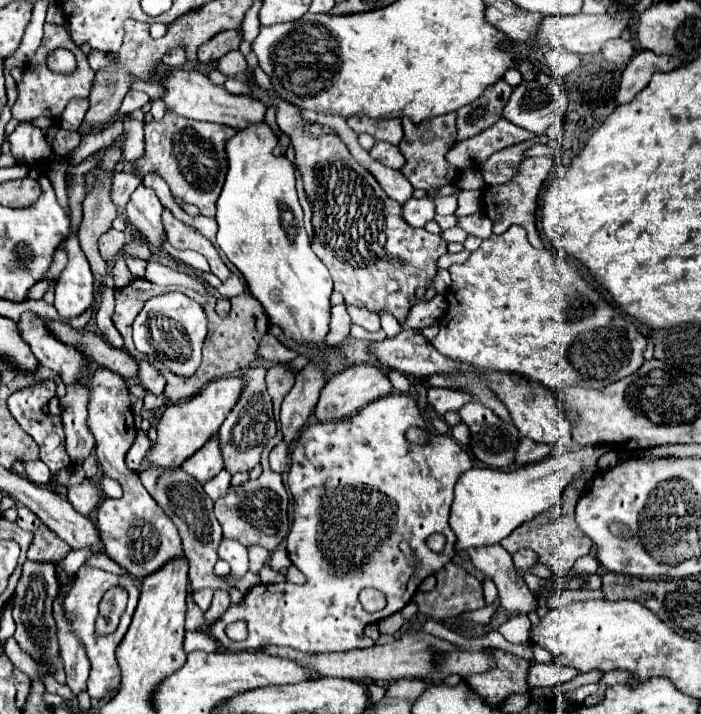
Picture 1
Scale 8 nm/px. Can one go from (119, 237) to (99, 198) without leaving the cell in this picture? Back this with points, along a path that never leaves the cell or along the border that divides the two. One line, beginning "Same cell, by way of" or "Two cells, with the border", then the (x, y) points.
Two cells, with the border (107, 263), (105, 262), (105, 260), (103, 260), (103, 258), (101, 258), (98, 249), (98, 241), (99, 238), (107, 230), (110, 230), (113, 227)

